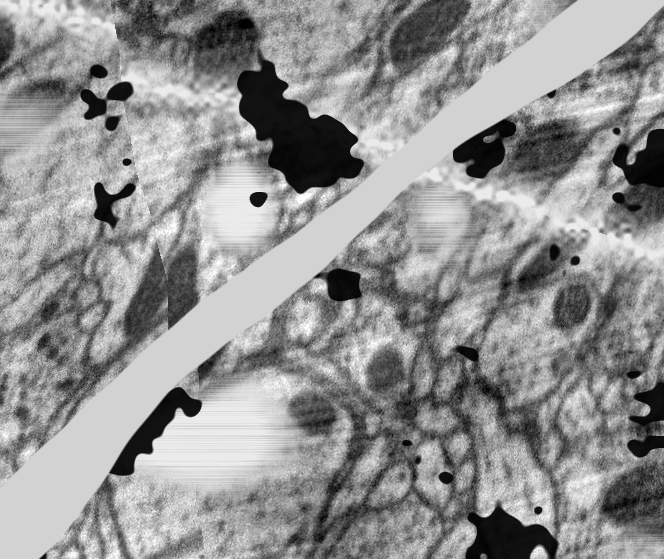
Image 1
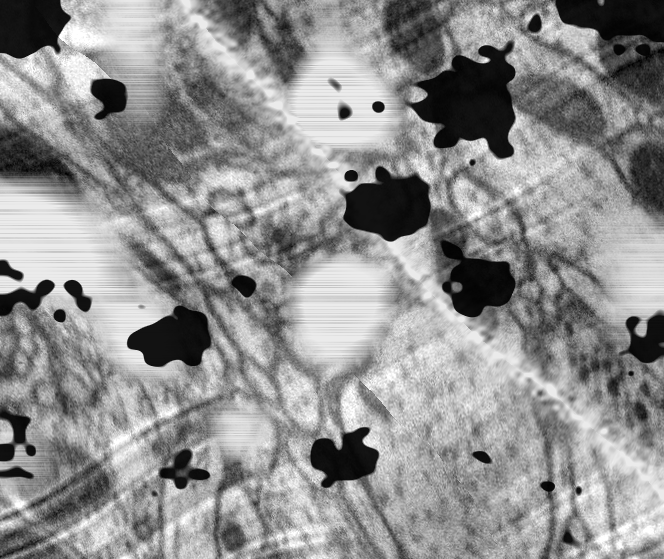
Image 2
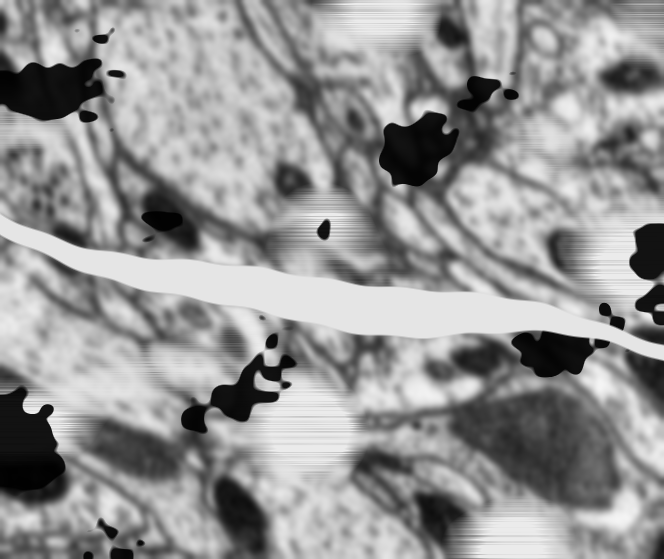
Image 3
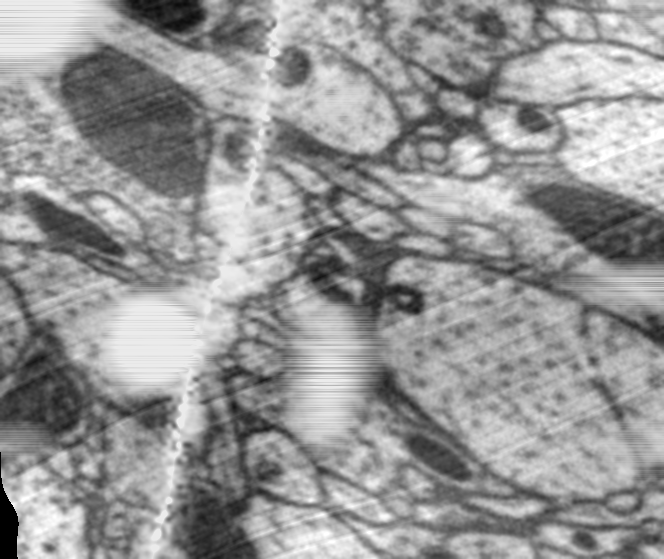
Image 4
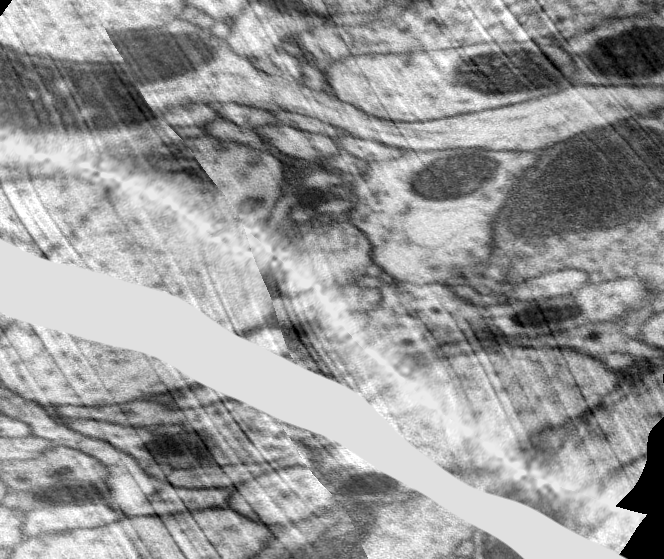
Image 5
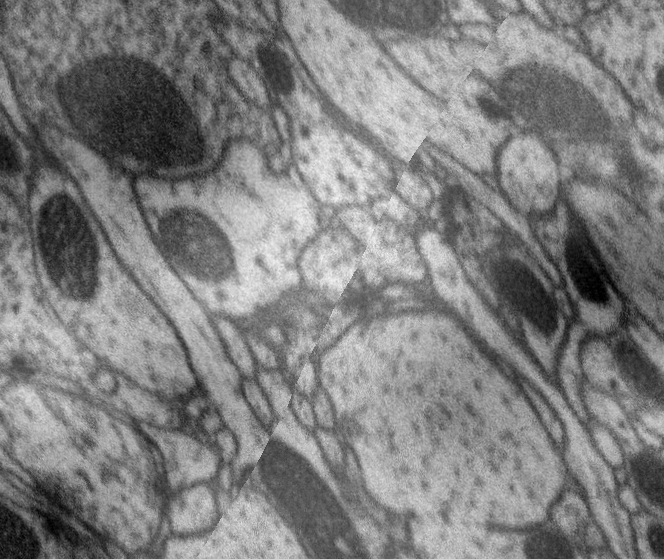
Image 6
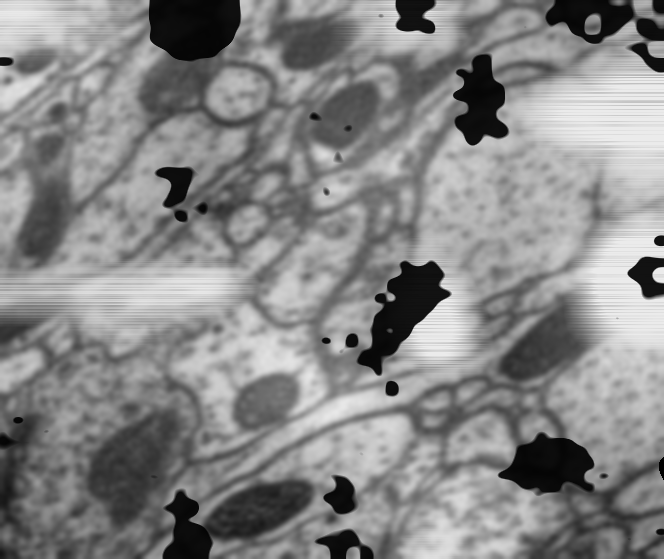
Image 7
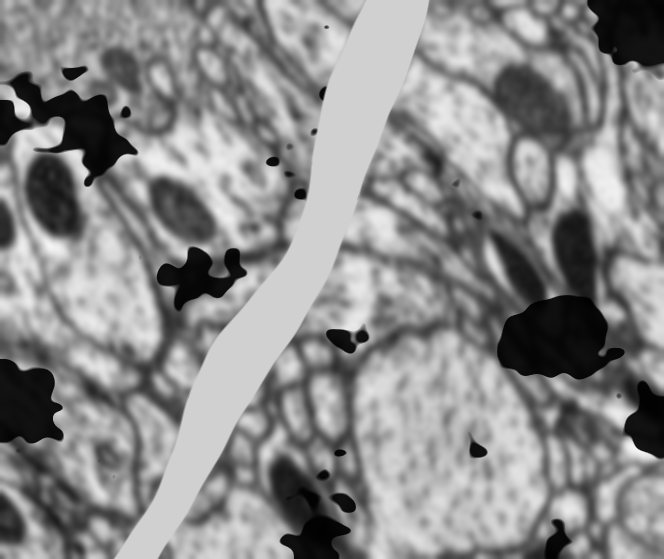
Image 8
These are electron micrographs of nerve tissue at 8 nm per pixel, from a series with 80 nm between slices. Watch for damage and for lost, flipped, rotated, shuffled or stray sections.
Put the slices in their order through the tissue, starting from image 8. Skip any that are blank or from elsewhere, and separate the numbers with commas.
8, 7, 6, 5, 4, 3, 2, 1

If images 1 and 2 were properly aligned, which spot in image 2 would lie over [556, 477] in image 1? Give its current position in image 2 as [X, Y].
[156, 456]

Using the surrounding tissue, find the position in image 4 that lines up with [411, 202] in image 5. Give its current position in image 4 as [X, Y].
[259, 219]

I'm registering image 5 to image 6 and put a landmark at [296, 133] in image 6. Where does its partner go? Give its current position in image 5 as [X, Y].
[473, 302]

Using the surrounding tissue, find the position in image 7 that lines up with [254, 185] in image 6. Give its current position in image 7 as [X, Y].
[214, 348]

